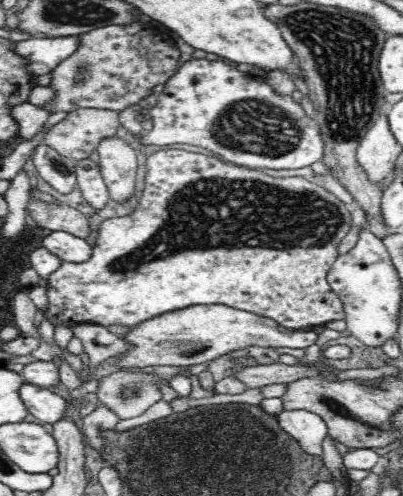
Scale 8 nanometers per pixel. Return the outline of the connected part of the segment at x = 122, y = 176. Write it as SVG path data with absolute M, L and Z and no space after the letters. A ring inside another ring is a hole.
M103 137L96 146L99 156L98 166L104 177L105 187L115 201L128 201L135 195L135 175L137 175L137 158L135 150L121 137Z

